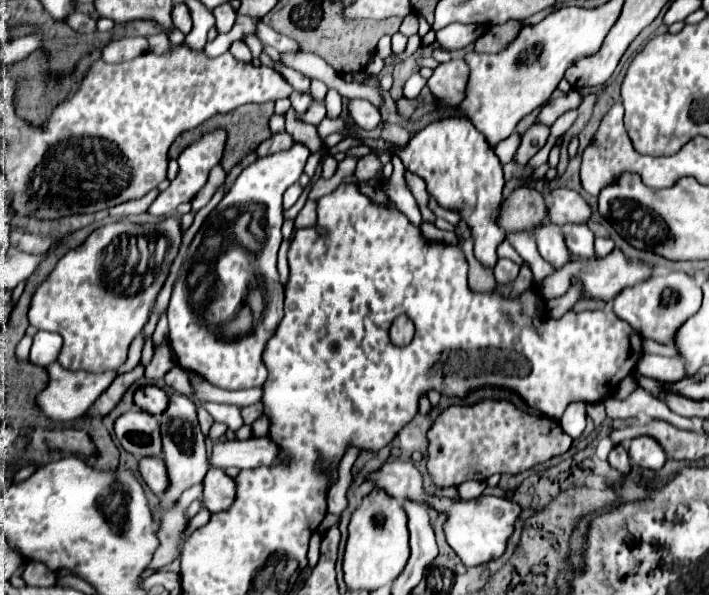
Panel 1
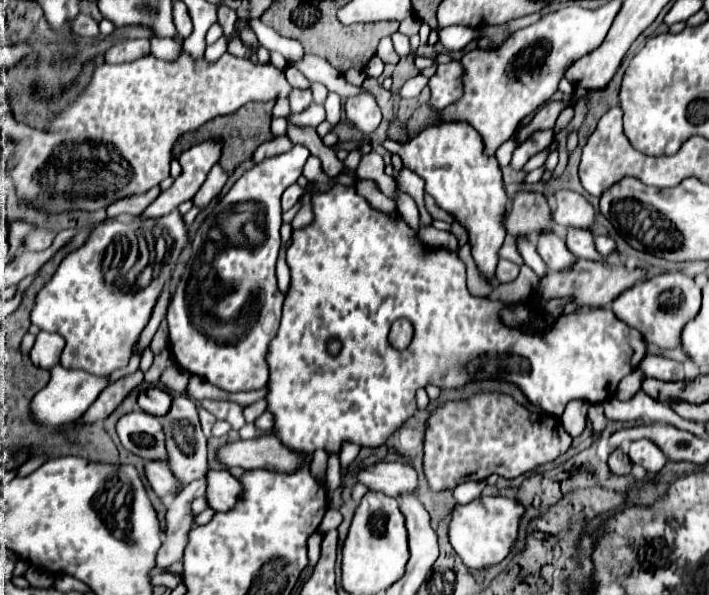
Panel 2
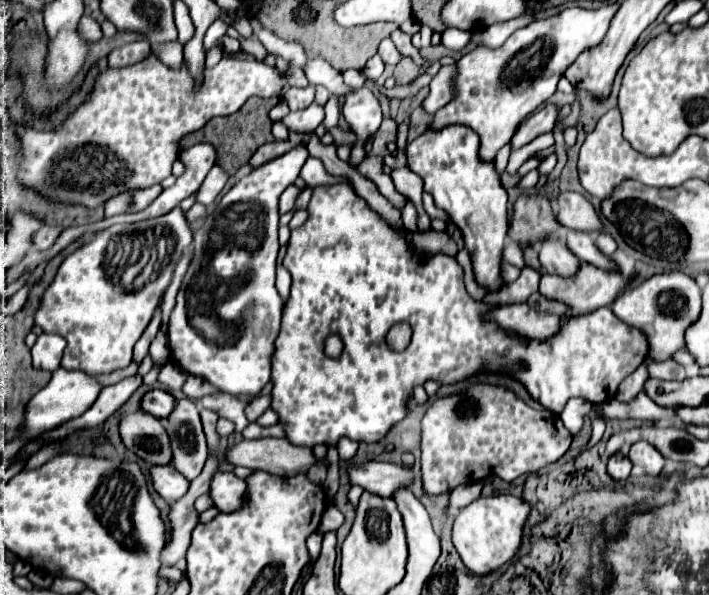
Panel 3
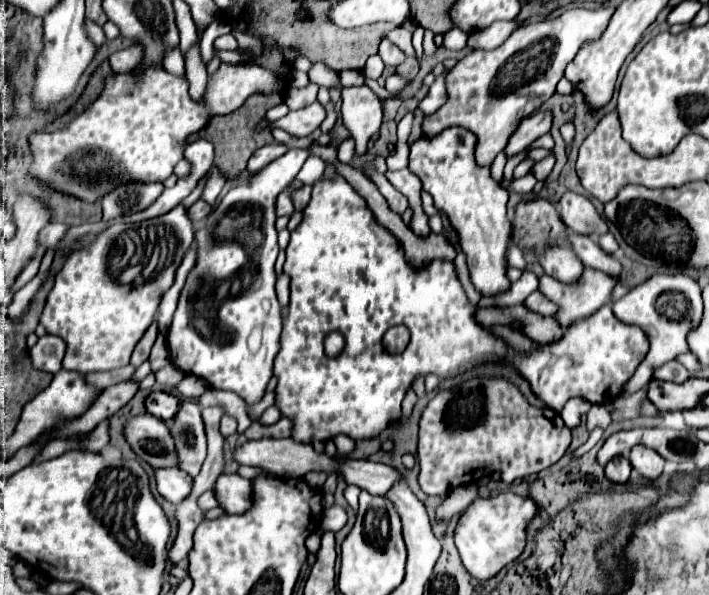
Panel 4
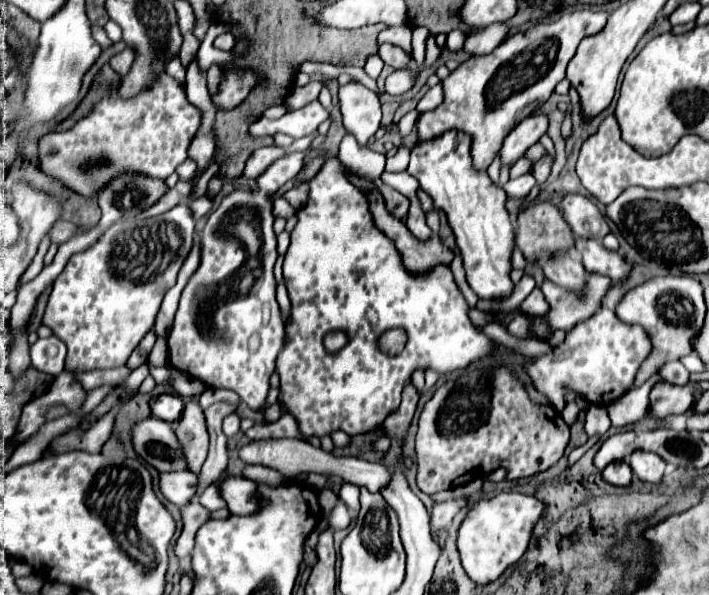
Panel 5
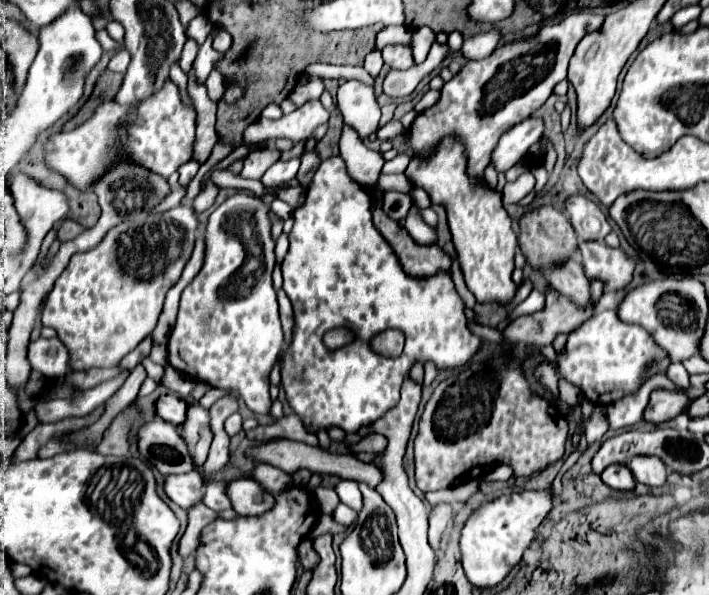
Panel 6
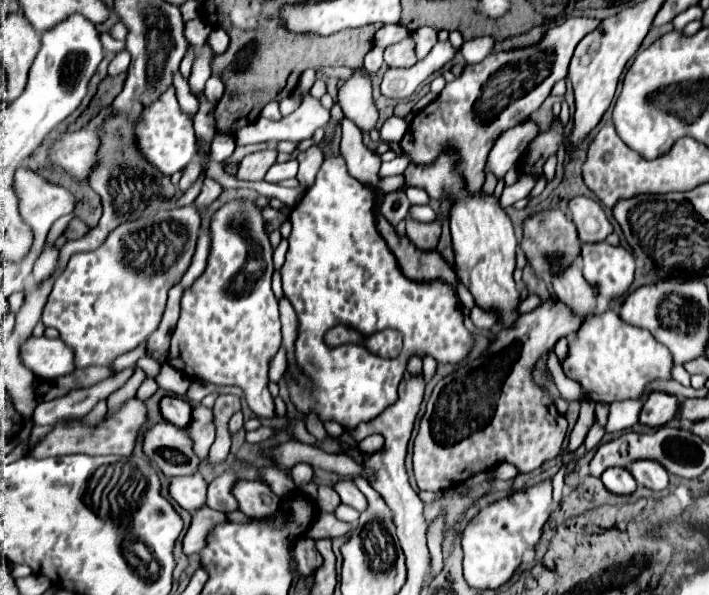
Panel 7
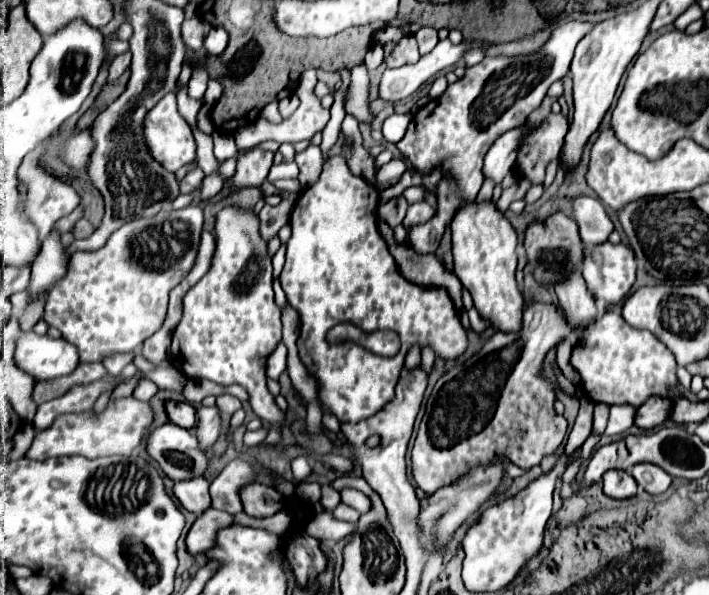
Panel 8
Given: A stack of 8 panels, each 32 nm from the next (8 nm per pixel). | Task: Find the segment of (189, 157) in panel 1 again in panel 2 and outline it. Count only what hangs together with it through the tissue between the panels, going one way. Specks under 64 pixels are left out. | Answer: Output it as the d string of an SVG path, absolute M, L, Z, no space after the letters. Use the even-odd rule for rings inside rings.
M214 138L184 150L178 158L182 166L182 174L174 180L174 184L168 190L160 192L160 196L144 210L144 216L160 218L174 212L178 204L192 200L194 194L204 184L210 168L220 160L220 154L222 154L220 148L222 148L222 142Z

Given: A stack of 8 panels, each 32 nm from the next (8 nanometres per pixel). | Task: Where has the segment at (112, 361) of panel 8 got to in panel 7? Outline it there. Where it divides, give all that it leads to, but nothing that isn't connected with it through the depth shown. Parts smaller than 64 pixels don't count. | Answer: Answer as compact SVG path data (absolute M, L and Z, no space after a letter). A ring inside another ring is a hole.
M146 342L140 344L140 348L136 348L136 350L124 354L124 356L120 356L120 360L116 360L116 364L112 364L112 370L120 372L120 370L124 370L124 368L136 366L136 360L142 358L142 356L146 356Z

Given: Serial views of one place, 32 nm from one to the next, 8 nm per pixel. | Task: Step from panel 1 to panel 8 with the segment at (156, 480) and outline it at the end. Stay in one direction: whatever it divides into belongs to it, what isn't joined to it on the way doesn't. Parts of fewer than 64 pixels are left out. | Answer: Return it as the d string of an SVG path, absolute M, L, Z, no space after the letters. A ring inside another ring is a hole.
M202 476L174 482L172 494L182 504L182 508L186 508L188 512L196 514L196 512L204 512L204 508L210 508L210 504L208 504L208 482Z

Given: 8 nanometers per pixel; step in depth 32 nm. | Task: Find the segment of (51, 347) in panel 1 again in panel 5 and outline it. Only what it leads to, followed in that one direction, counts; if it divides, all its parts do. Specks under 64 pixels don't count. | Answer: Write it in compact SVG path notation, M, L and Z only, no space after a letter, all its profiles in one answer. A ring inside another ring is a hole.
M56 336L38 338L36 344L30 346L32 366L40 372L58 376L64 370L64 358L66 358L66 344Z

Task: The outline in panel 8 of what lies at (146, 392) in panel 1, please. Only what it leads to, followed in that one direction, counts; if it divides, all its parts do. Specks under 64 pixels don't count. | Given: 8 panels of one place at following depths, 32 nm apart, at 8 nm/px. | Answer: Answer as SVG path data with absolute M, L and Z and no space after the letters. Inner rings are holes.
M170 400L170 402L164 402L164 408L166 408L168 420L174 422L176 426L186 428L186 430L190 430L194 426L194 422L196 422L196 410L194 410L192 404Z

